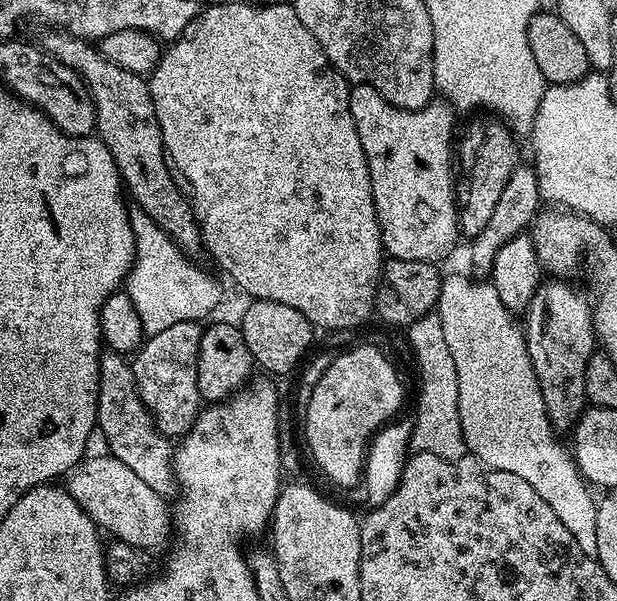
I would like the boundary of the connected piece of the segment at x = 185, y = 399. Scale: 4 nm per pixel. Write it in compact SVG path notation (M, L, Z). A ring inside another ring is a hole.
M183 321L151 334L131 358L132 374L142 403L148 408L157 429L169 439L190 432L202 408L198 391L198 347L204 334L201 322Z

